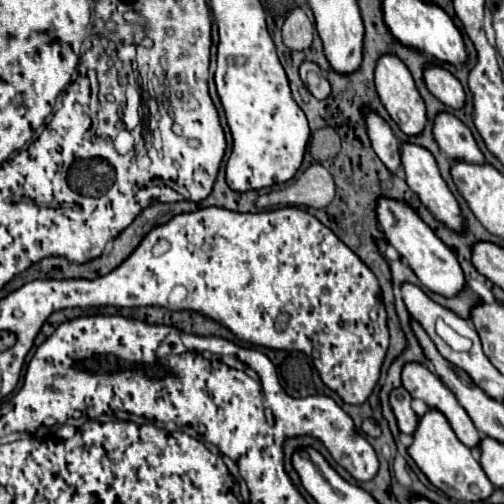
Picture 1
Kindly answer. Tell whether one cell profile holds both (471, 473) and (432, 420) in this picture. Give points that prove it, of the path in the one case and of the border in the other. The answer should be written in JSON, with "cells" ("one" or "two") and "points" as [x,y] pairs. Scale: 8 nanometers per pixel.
{"cells":"one","points":[[443,452]]}

